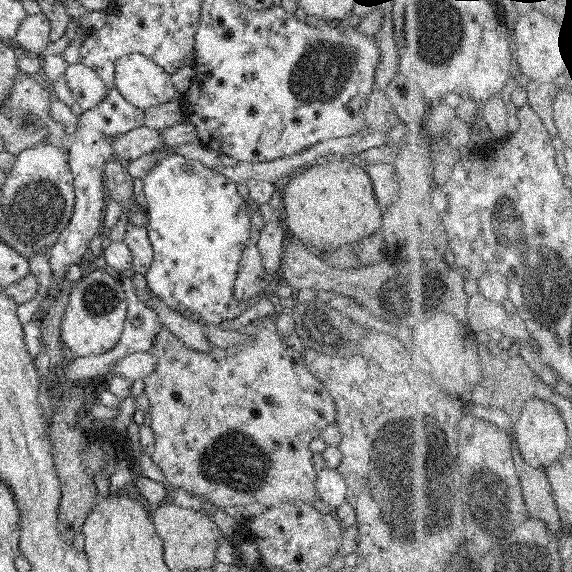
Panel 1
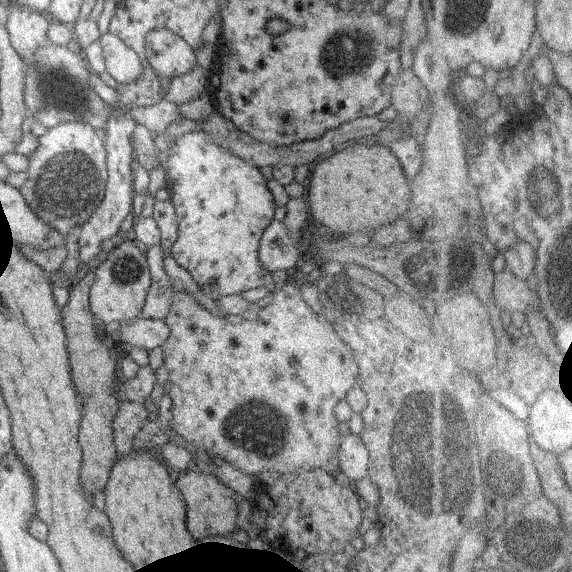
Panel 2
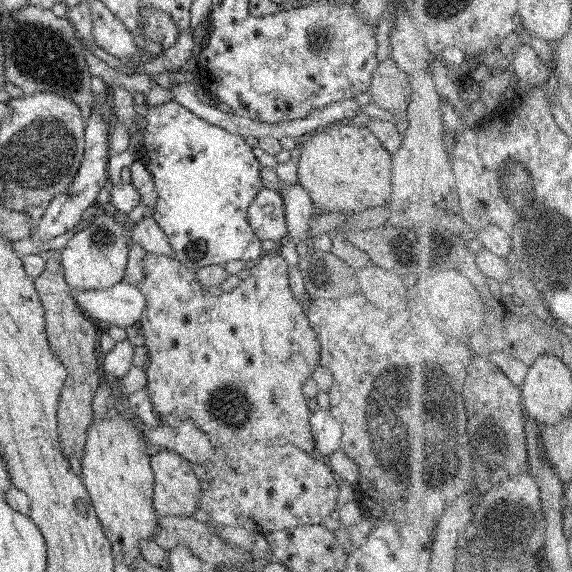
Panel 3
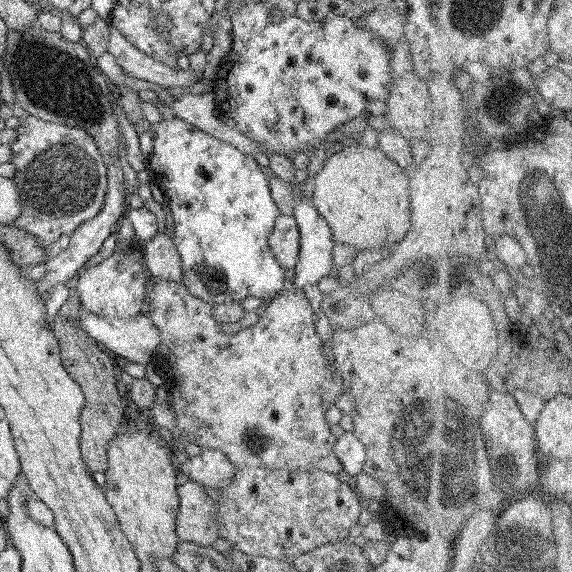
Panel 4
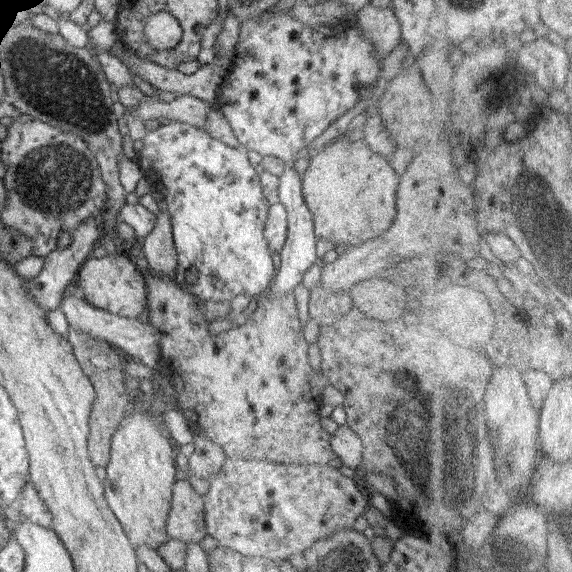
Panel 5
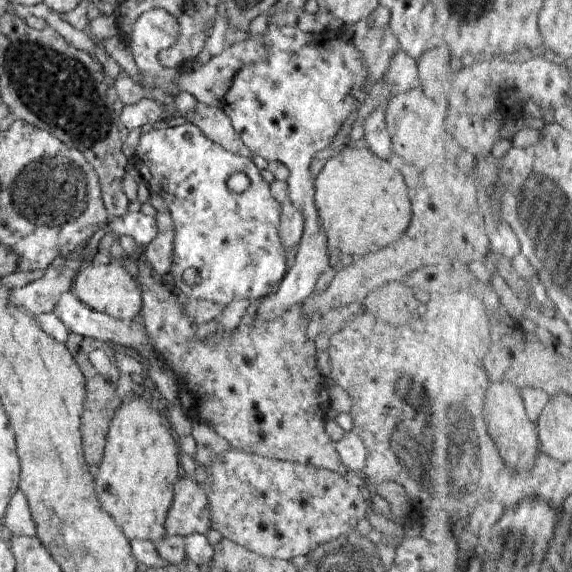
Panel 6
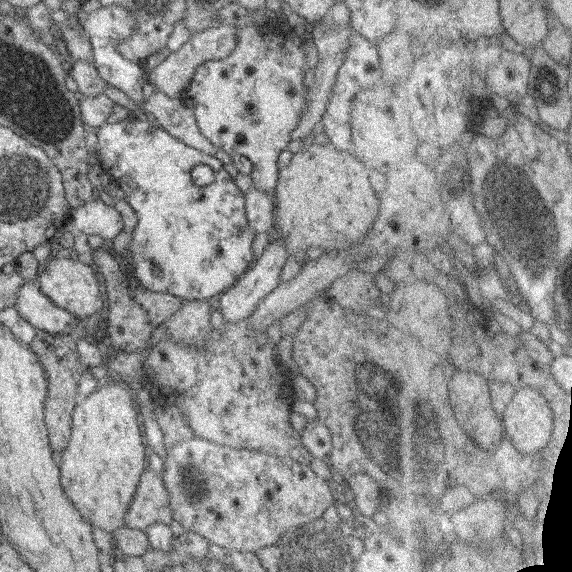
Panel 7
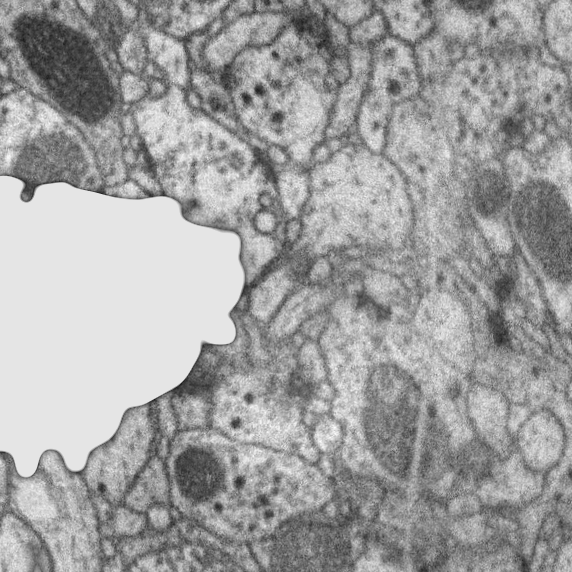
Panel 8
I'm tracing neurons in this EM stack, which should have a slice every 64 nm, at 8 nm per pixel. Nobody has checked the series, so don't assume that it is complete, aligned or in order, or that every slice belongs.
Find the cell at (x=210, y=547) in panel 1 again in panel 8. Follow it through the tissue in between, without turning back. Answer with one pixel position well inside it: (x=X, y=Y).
(x=153, y=487)

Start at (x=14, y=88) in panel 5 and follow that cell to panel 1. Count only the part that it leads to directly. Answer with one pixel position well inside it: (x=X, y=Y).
(x=24, y=121)

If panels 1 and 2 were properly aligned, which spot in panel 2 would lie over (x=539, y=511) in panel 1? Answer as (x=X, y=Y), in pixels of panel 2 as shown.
(x=555, y=489)

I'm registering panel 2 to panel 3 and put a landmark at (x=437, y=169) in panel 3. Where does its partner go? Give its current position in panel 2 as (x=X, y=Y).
(x=459, y=182)

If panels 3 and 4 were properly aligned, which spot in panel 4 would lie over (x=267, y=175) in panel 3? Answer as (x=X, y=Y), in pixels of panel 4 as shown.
(x=283, y=201)

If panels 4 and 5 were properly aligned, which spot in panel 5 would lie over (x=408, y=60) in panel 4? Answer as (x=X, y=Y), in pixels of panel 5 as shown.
(x=406, y=49)

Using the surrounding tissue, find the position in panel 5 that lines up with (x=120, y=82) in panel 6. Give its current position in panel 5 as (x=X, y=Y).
(x=122, y=81)

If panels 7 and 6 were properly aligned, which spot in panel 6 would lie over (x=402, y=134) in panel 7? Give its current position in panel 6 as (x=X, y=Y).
(x=439, y=143)

